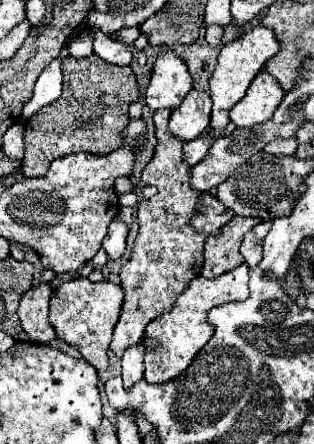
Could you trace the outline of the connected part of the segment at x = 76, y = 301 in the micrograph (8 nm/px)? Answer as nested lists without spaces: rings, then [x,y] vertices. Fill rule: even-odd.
[[[76,278],[62,282],[50,300],[50,322],[56,330],[56,336],[68,342],[72,348],[82,352],[82,358],[90,362],[98,372],[108,368],[108,346],[112,330],[120,318],[120,308],[124,302],[124,290],[120,284],[110,280],[90,282],[88,278]]]

